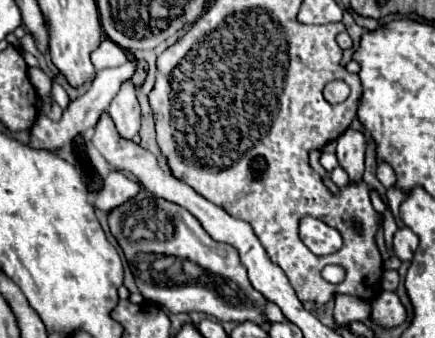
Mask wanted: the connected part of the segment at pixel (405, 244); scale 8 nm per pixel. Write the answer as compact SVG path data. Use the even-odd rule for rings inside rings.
M402 227L402 229L396 231L396 235L394 235L394 253L400 261L412 261L416 247L418 247L418 237L412 229Z

